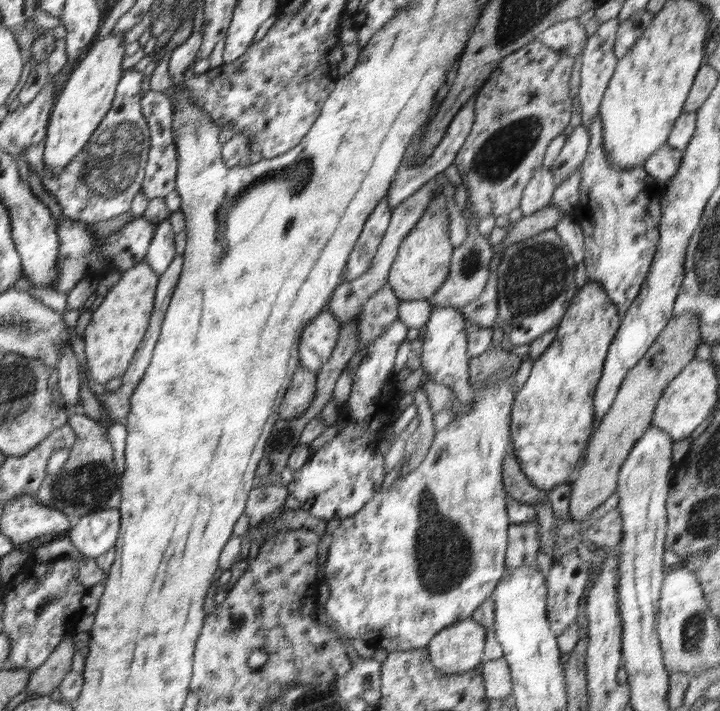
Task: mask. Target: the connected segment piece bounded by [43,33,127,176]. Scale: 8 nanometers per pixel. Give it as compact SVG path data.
M122 33L109 34L92 43L67 76L68 81L63 84L55 100L54 112L51 113L50 124L46 127L46 148L43 158L44 166L48 172L52 172L52 176L60 174L76 158L76 154L85 150L96 126L110 110L116 87L126 69L125 45Z

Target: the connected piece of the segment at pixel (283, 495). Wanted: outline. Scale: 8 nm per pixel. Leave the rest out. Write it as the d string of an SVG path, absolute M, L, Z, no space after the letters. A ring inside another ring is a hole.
M280 484L254 486L249 493L245 507L245 514L249 517L250 525L252 527L259 525L266 516L285 507L288 496L287 486Z

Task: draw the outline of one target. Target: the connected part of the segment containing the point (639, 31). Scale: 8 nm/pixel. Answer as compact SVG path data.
M645 8L634 12L623 22L619 22L619 26L615 35L614 54L616 58L623 58L630 50L630 47L642 37L642 34L646 31L646 28L650 25L652 17L655 14L651 14Z

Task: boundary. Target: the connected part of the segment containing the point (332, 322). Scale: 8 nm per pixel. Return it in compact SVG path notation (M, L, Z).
M323 310L315 315L302 331L299 342L300 368L318 372L332 355L340 330L340 324L332 312Z

